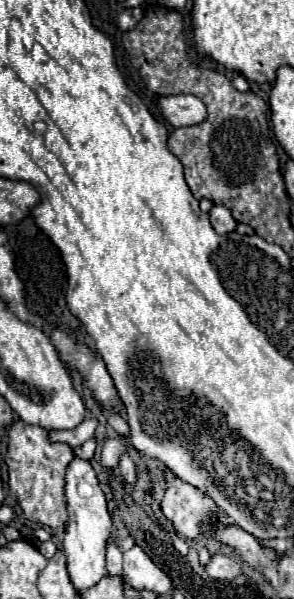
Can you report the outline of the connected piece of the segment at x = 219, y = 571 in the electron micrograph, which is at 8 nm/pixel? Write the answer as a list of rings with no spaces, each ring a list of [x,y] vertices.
[[[215,554],[211,558],[211,562],[205,566],[205,572],[215,578],[215,580],[235,580],[237,576],[241,576],[241,564],[225,554]]]

